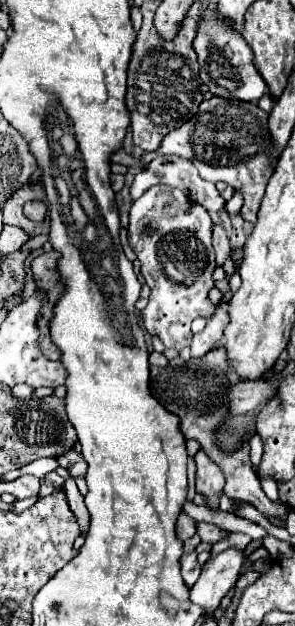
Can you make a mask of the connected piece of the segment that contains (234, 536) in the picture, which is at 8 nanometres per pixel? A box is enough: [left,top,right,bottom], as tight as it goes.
[211,532,251,555]

